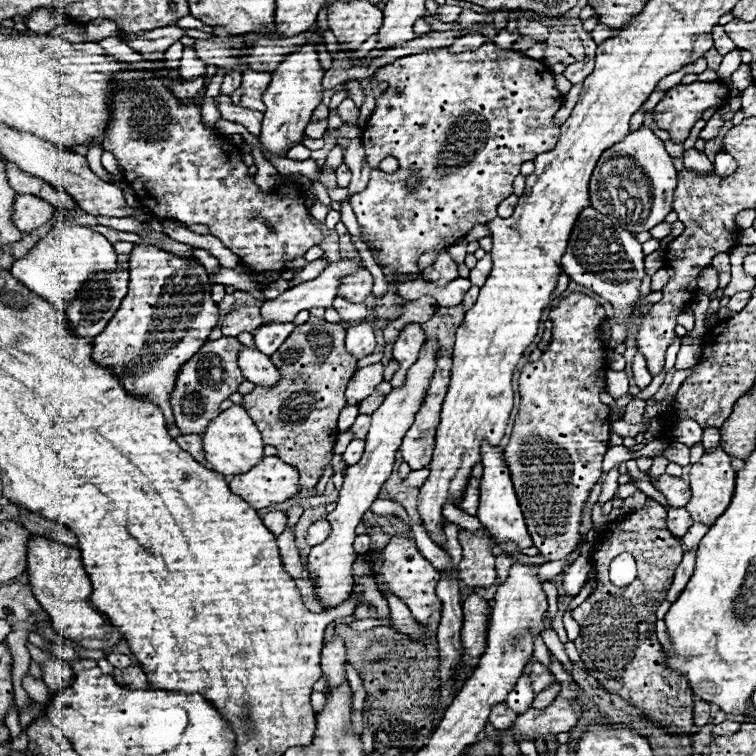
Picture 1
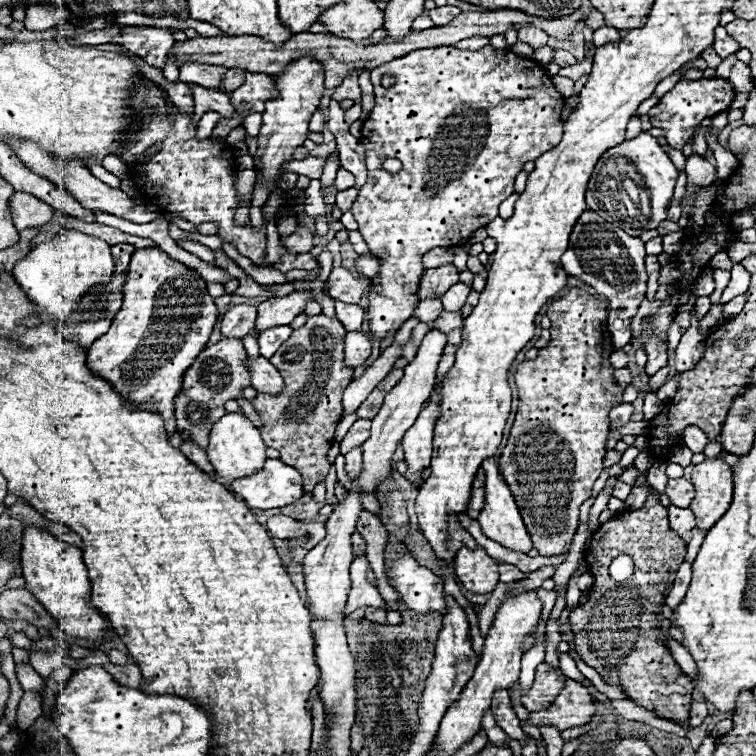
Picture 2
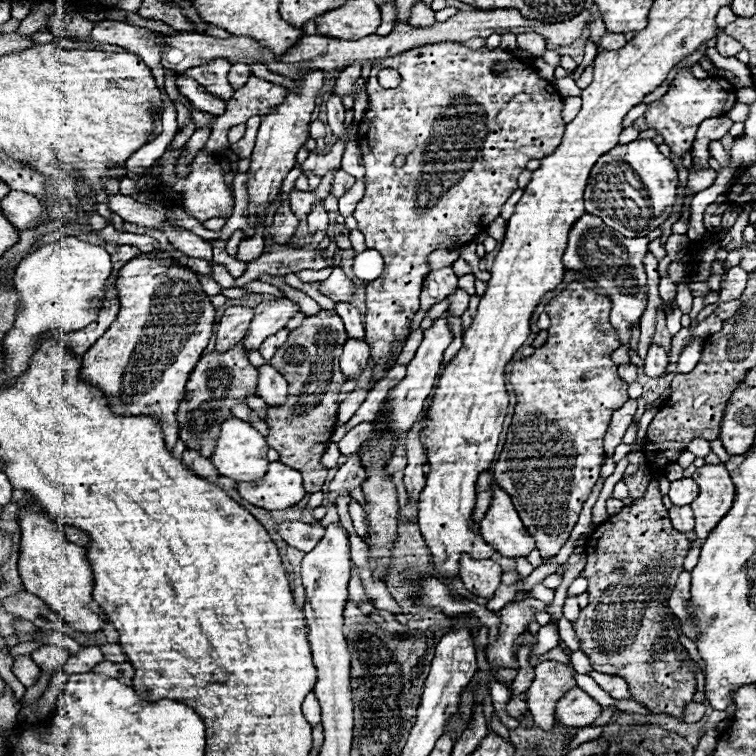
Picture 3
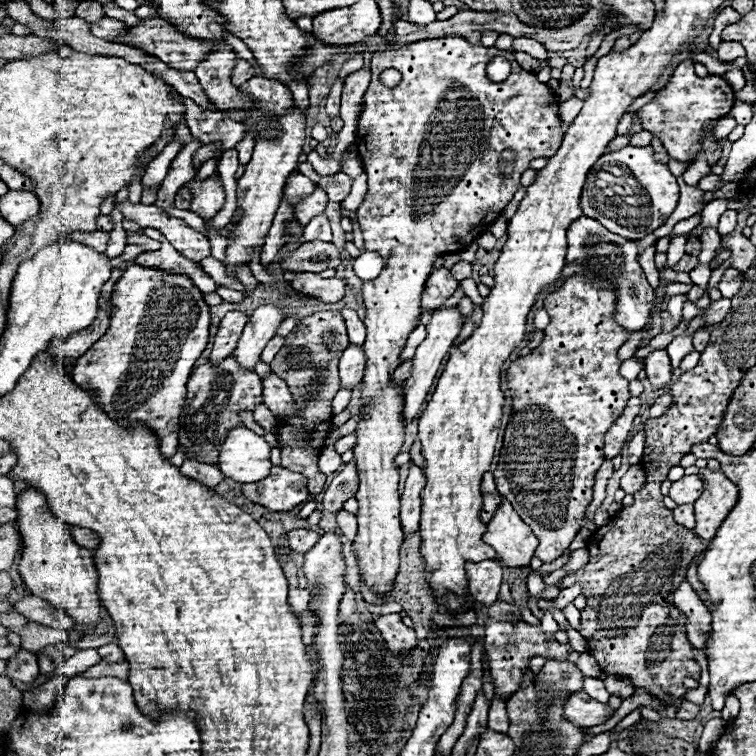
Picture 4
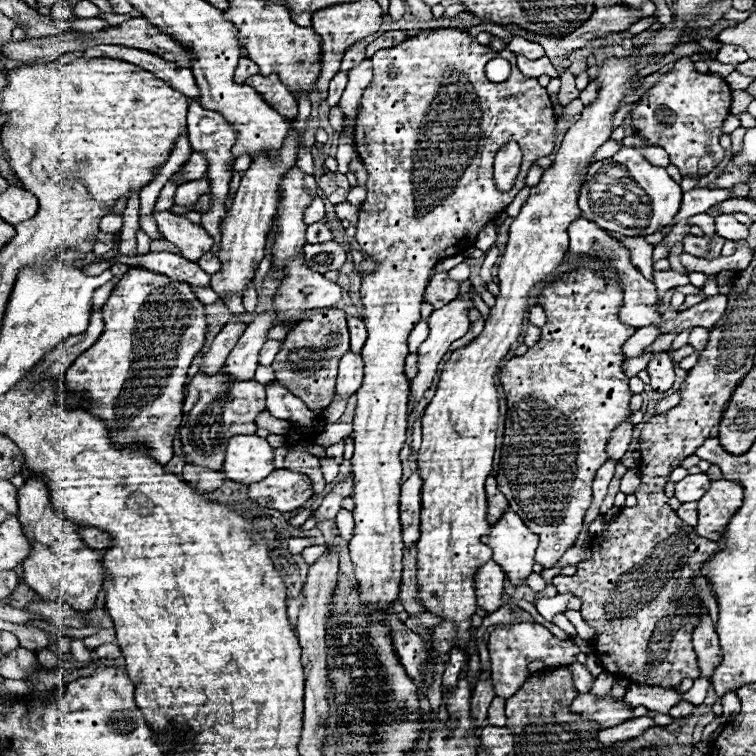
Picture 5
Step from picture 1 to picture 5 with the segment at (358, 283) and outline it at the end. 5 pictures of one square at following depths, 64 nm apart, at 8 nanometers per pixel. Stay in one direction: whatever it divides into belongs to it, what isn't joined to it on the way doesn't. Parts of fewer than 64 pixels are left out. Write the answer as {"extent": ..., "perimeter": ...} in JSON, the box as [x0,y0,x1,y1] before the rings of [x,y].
{"extent":[272,166,342,324],"perimeter":[[[294,166],[286,178],[282,178],[280,186],[280,200],[282,200],[282,214],[276,214],[274,226],[276,226],[276,236],[274,236],[274,246],[272,246],[272,256],[274,256],[274,266],[280,266],[284,270],[284,280],[278,286],[276,298],[274,298],[274,312],[278,314],[280,324],[296,324],[300,322],[300,312],[310,310],[310,308],[328,308],[334,306],[342,298],[342,288],[324,278],[318,272],[312,272],[304,266],[302,262],[302,246],[306,244],[304,232],[306,224],[302,222],[306,206],[312,202],[312,198],[318,194],[318,184],[314,176],[308,176]]]}

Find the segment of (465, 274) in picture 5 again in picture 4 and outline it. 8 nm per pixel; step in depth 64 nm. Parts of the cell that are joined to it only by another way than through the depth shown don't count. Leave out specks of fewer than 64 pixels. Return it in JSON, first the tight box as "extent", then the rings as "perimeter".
{"extent":[450,260,472,280],"perimeter":[[[460,260],[460,262],[456,262],[450,270],[452,270],[452,274],[454,274],[456,280],[464,280],[464,278],[470,278],[470,274],[472,274],[472,264]]]}

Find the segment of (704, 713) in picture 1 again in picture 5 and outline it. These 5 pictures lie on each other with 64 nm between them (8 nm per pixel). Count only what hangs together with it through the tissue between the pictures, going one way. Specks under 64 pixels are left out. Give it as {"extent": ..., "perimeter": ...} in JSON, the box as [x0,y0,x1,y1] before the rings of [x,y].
{"extent":[670,700,694,718],"perimeter":[[[686,700],[678,702],[678,704],[670,710],[672,718],[686,718],[686,716],[690,716],[692,712],[694,712],[694,704],[690,704],[690,702],[686,702]]]}

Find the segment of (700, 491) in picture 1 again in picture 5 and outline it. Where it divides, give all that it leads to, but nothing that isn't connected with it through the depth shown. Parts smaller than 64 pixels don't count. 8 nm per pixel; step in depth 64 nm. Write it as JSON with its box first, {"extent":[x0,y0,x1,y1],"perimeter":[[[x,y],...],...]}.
{"extent":[696,480,742,538],"perimeter":[[[710,480],[708,492],[698,500],[698,526],[696,532],[702,538],[722,538],[726,522],[734,516],[734,510],[742,504],[742,488],[730,480]]]}

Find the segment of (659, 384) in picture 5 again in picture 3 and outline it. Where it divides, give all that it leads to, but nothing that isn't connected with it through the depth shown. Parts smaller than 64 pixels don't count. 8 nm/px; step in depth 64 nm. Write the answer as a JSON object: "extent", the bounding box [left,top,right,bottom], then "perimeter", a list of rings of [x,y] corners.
{"extent":[644,344,668,378],"perimeter":[[[652,344],[650,350],[648,350],[648,358],[646,358],[646,364],[644,364],[644,372],[650,376],[650,378],[660,378],[664,374],[668,366],[668,354],[662,346],[656,346]]]}

